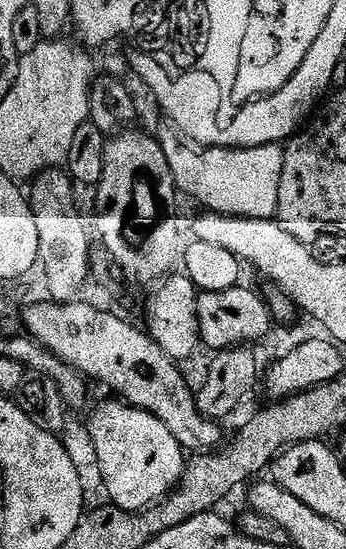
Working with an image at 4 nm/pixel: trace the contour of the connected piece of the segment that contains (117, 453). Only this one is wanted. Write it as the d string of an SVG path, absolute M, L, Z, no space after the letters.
M110 399L107 404L100 405L88 420L103 484L113 507L123 508L126 512L145 512L161 504L178 487L188 456L160 418L121 399Z

